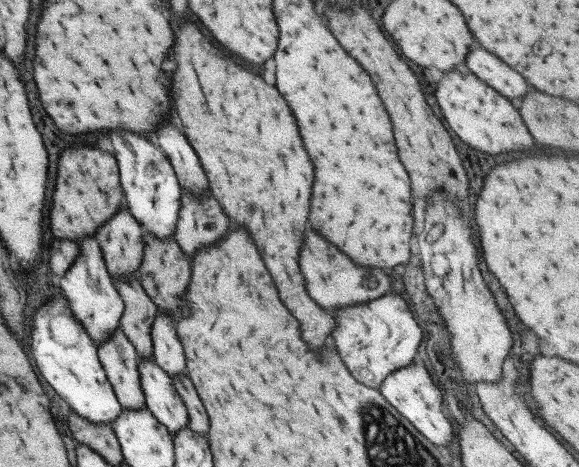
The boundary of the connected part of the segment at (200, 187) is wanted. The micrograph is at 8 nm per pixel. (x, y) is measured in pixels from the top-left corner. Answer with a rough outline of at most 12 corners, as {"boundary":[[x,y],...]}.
{"boundary":[[172,119],[150,135],[184,192],[208,194],[199,157]]}

